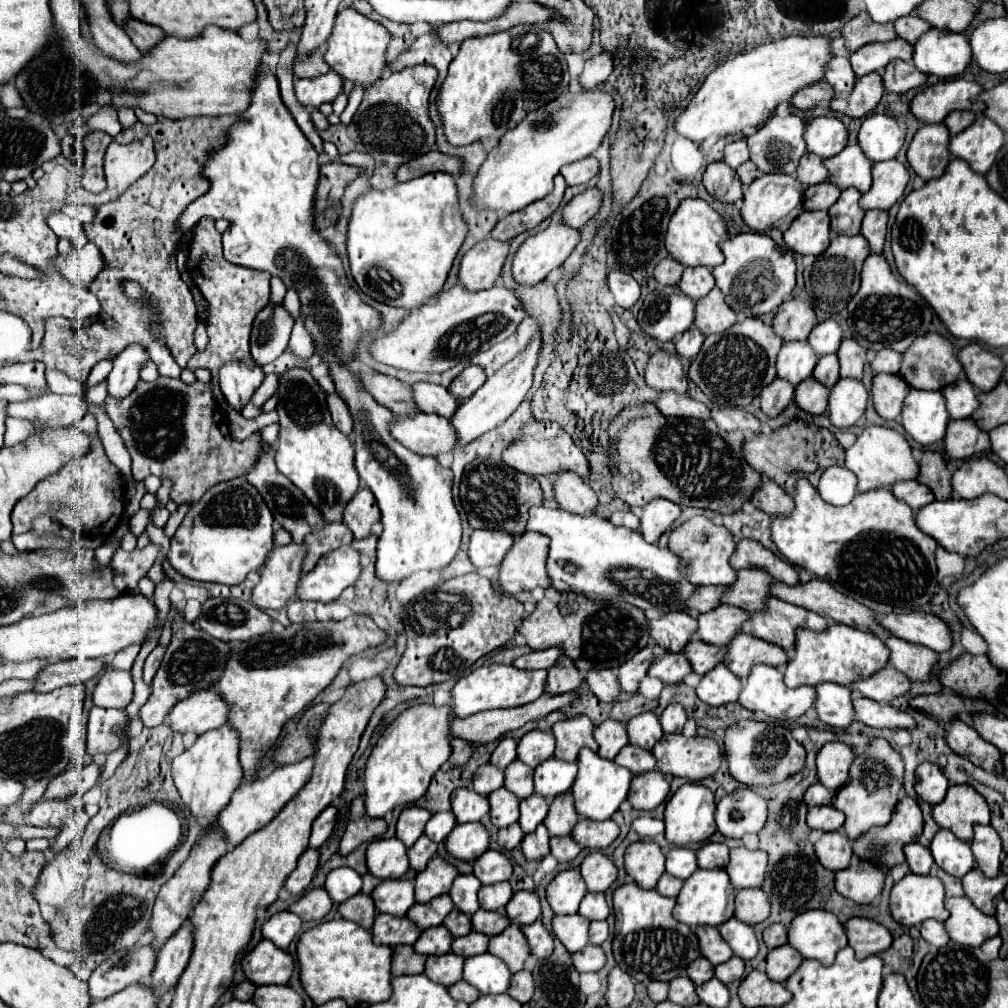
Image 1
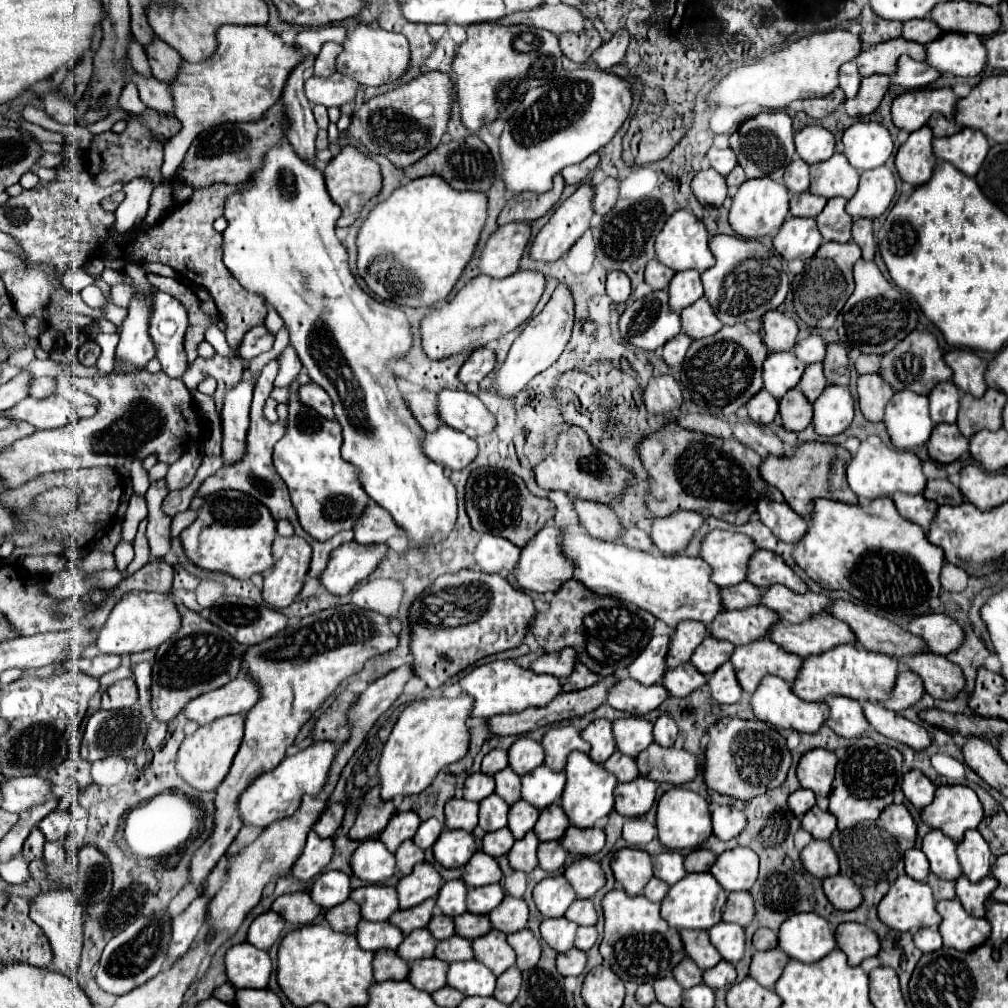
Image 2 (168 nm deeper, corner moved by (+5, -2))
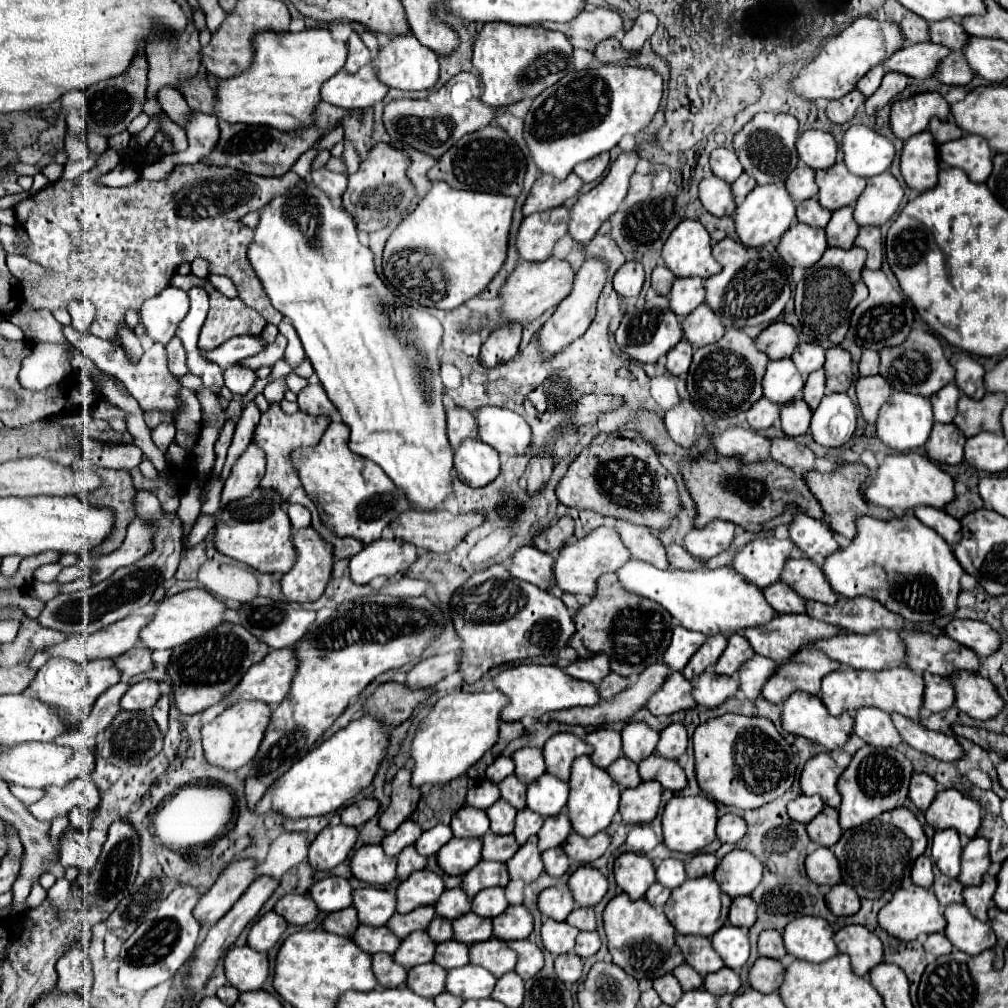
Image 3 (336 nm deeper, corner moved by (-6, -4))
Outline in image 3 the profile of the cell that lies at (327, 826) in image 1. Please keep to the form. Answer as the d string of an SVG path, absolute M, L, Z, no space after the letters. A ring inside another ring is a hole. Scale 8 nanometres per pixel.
M361 799L353 805L347 805L341 811L341 821L345 825L353 825L353 827L361 827L363 823L367 823L377 811L379 811L379 801L377 799Z

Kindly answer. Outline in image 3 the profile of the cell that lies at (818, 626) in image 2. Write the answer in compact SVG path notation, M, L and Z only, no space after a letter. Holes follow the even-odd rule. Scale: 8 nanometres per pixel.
M887 629L869 633L869 635L859 635L859 633L837 635L831 639L817 641L815 647L823 649L835 661L839 661L851 669L863 669L863 671L881 671L881 669L905 667L903 657L907 657L907 649L903 649L903 641L899 641L899 635L895 631L887 631Z

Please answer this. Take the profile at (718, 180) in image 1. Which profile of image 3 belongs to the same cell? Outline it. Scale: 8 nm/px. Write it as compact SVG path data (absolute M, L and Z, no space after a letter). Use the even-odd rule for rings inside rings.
M711 175L699 183L699 201L701 201L703 209L715 217L733 217L735 215L731 187L715 175Z

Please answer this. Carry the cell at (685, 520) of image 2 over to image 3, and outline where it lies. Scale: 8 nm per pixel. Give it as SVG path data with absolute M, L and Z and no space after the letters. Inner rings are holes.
M713 521L705 529L695 529L685 537L685 549L699 559L711 559L725 551L735 537L735 525L727 521Z

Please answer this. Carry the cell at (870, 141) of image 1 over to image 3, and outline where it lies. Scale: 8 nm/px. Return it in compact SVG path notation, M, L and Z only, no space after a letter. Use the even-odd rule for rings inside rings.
M853 125L845 131L841 151L849 173L865 179L887 171L895 157L893 143L865 125Z

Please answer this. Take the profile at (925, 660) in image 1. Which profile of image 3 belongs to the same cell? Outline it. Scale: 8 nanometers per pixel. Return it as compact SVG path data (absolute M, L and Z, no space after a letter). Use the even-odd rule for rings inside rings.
M955 673L949 677L955 683L955 707L973 719L987 721L1005 709L995 685L979 673Z

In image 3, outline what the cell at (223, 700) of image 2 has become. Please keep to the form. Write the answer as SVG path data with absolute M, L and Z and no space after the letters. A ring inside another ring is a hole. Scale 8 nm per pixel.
M295 647L271 651L263 661L255 663L231 695L221 703L223 707L233 705L237 699L243 701L265 701L271 707L277 707L291 689L291 681L297 673Z

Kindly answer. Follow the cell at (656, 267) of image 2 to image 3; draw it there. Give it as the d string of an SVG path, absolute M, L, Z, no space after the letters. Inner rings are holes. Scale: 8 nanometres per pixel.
M659 263L659 265L653 269L653 275L651 275L651 287L655 289L657 295L669 295L673 281L675 281L675 275L673 275L665 265Z

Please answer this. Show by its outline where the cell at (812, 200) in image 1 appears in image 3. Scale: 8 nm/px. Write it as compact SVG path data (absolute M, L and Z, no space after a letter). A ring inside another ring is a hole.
M815 197L797 205L797 221L805 223L805 225L825 227L829 223L829 219L831 219L831 211L823 209Z

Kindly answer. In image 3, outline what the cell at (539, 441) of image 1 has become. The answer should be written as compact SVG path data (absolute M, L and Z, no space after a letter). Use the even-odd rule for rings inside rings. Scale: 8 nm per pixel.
M619 431L619 433L601 433L597 435L587 449L569 465L567 475L557 485L557 497L567 507L589 509L613 519L625 519L635 525L649 527L653 533L665 531L671 527L671 521L681 511L681 497L673 475L665 469L665 491L663 491L663 465L659 463L655 447L645 441L637 431Z

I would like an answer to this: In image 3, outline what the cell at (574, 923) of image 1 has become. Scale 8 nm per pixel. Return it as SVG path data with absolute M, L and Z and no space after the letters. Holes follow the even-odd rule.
M545 919L541 925L541 941L543 947L553 953L553 955L563 955L563 953L571 953L575 947L575 937L577 937L577 929L567 925L565 921L551 921Z

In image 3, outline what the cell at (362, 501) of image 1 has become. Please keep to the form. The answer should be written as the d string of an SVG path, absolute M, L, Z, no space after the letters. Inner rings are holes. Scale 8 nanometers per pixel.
M437 509L435 513L419 513L419 511L407 511L403 515L399 515L397 521L393 521L389 527L393 529L395 537L409 541L413 545L419 545L419 549L427 549L427 551L435 551L435 553L447 553L453 547L459 545L459 541L463 541L463 537L473 531L475 527L479 527L485 521L483 513L469 513L469 515L453 515L445 509Z

